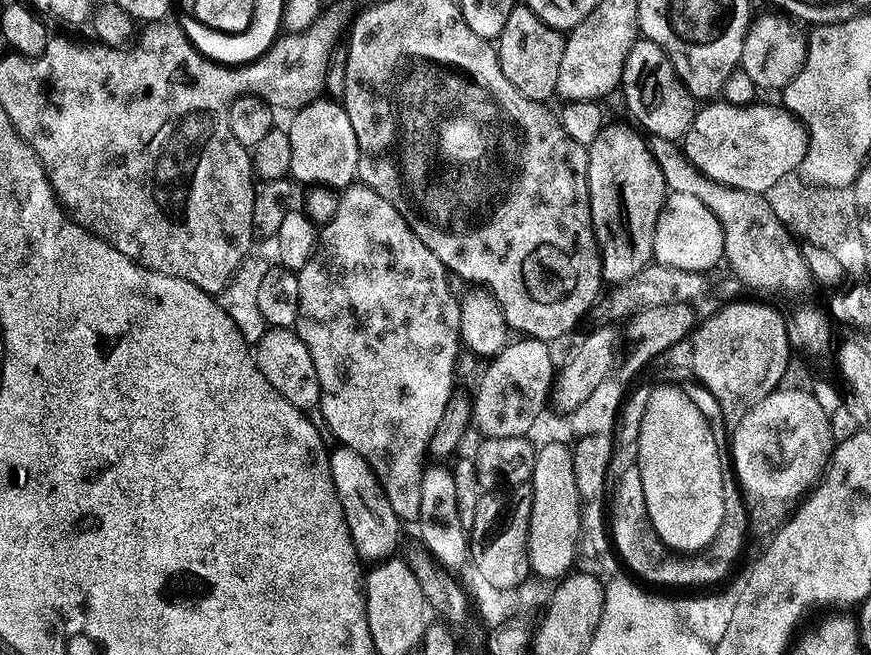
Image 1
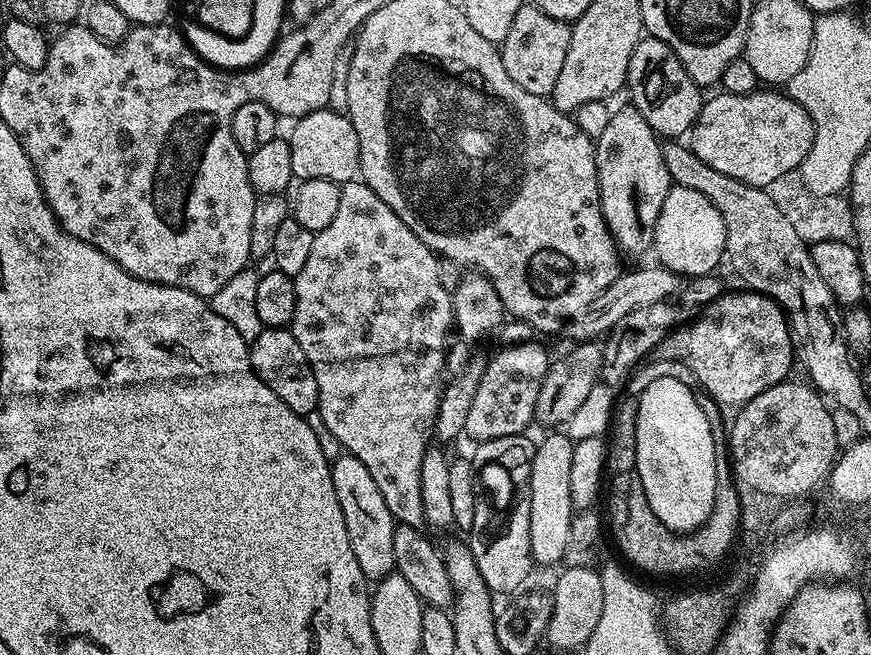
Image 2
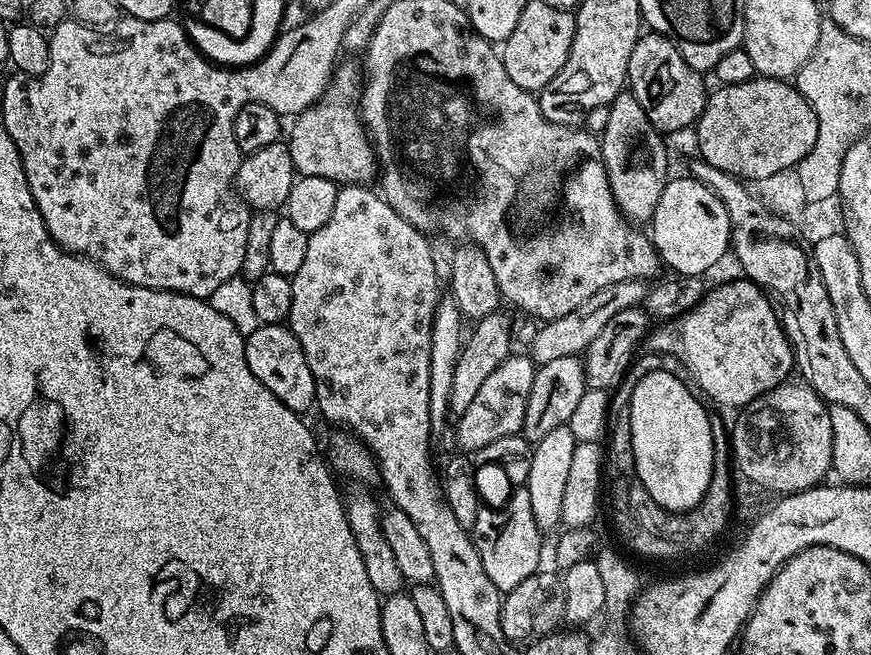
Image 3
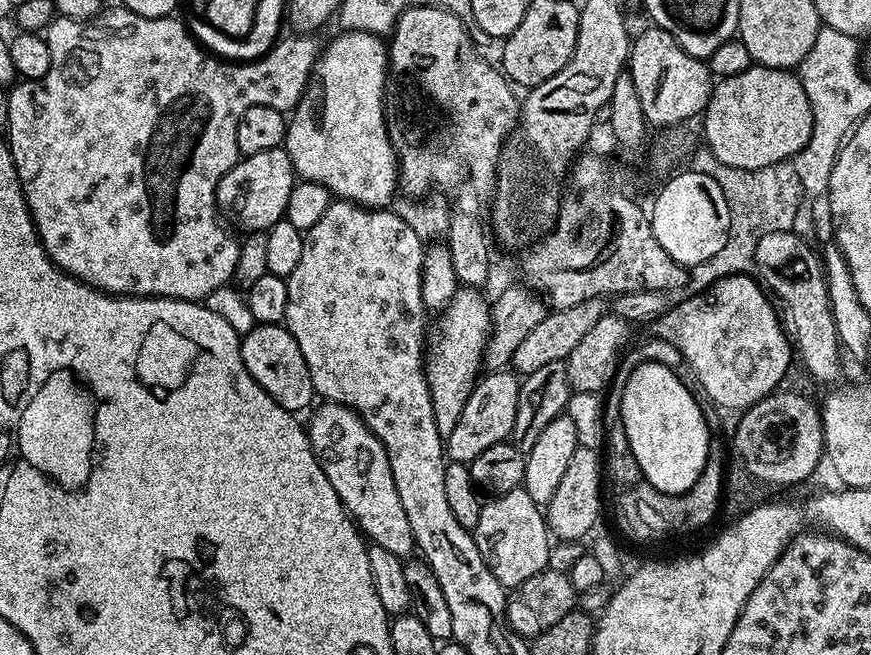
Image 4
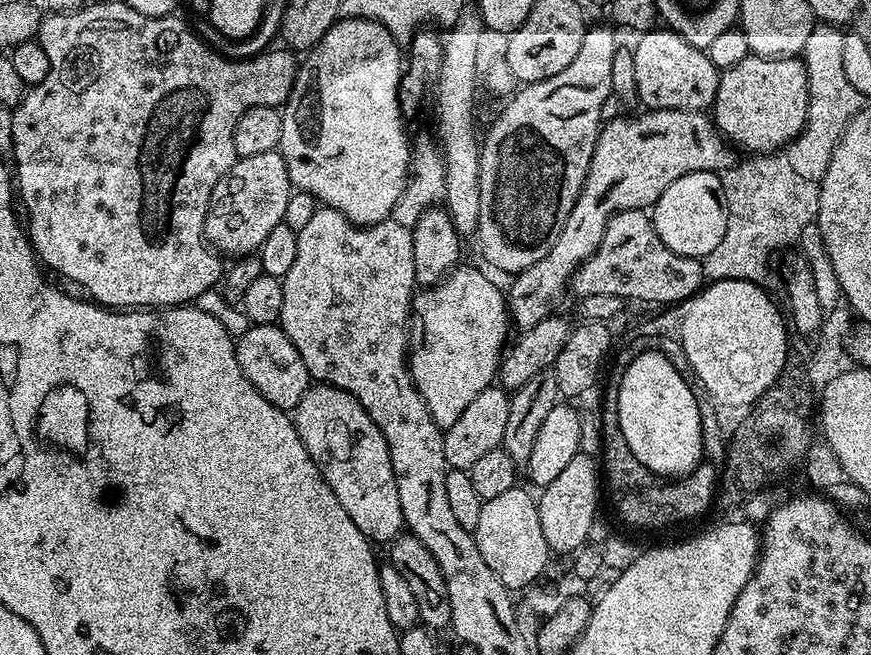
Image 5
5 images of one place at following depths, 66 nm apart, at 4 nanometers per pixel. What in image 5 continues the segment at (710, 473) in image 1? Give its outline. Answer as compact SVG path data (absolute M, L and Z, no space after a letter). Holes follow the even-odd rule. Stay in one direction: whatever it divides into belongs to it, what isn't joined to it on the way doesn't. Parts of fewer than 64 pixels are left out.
M640 352L632 361L627 361L618 390L618 422L630 450L634 450L634 458L638 458L638 462L642 462L642 466L646 466L657 477L686 476L702 460L704 443L700 433L698 402L691 386L684 380L684 372L676 369L671 358L660 352Z

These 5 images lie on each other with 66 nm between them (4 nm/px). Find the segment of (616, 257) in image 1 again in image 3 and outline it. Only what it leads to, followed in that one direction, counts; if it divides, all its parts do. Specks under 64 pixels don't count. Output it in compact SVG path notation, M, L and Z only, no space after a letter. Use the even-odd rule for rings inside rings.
M631 90L620 92L608 106L610 108L610 119L603 135L599 137L599 160L604 164L604 169L608 175L608 185L612 191L614 202L620 209L621 216L633 225L644 226L651 221L654 210L658 206L658 198L662 198L662 190L670 176L670 156L664 149L665 137L650 122L650 118L646 118L646 110L642 110L638 98L634 98Z

